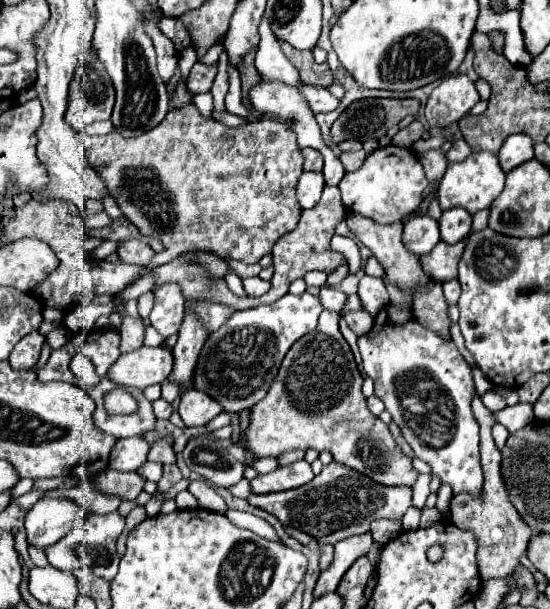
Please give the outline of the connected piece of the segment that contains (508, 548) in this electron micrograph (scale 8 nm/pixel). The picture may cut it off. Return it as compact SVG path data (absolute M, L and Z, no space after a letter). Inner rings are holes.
M479 395L473 397L471 405L473 405L473 415L481 427L481 469L483 469L485 481L483 481L481 497L469 497L467 493L455 495L455 499L451 503L451 521L459 529L473 531L477 535L477 541L479 541L477 565L479 565L481 577L483 579L507 579L513 575L521 557L525 555L527 543L531 539L531 529L521 519L521 515L517 513L513 503L509 501L509 493L507 493L507 487L501 477L501 453L497 451L493 437L491 437L491 429L497 423L497 419L481 403Z

